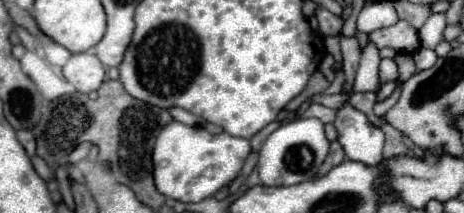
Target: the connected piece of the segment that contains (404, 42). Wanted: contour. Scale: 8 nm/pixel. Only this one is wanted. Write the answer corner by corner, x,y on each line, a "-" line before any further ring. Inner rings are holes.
399,20
397,24
389,26
389,28
381,28
369,34
369,40
377,44
377,48
395,48
399,52
415,52
419,48
419,36
417,30
405,22

